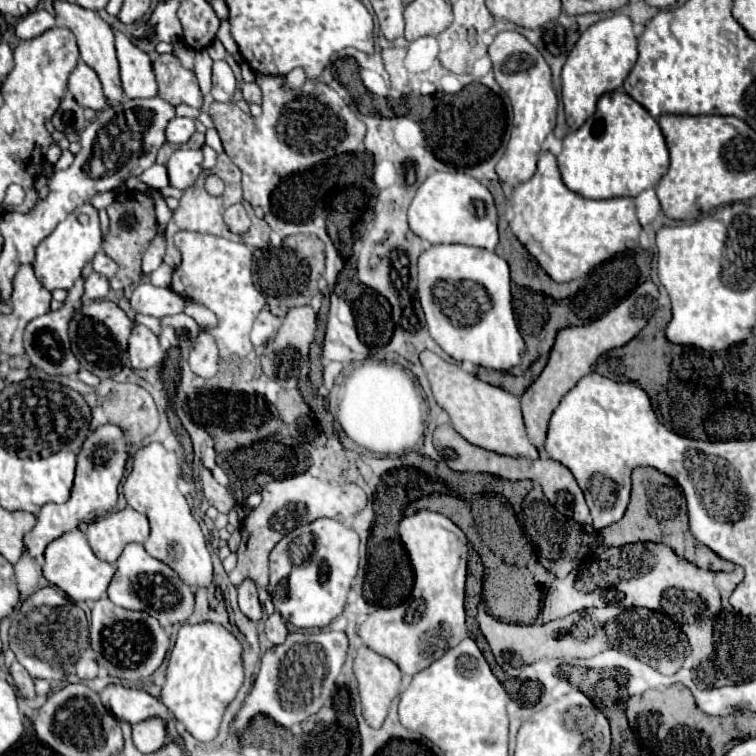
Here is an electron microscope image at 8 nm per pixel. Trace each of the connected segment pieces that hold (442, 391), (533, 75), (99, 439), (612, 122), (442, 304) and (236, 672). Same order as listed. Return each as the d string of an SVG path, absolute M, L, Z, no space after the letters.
M428 350L422 352L420 362L430 380L430 388L432 388L432 396L436 404L448 412L454 430L462 438L466 438L470 444L478 448L484 448L484 450L490 450L502 456L530 458L530 460L538 458L538 450L530 444L526 430L524 430L518 396L478 380L474 374L464 372L460 364L446 362L434 352L428 352Z
M500 32L490 44L488 56L494 64L496 82L510 98L514 112L514 126L518 128L518 132L512 132L502 160L496 164L496 174L500 182L514 188L534 176L540 146L556 126L558 98L552 86L552 72L546 60L520 32Z
M106 424L106 426L90 432L90 436L86 438L84 446L78 454L76 478L74 478L70 498L64 504L46 504L40 508L40 512L36 516L36 526L30 532L26 532L26 538L24 538L26 552L32 558L42 556L44 548L52 540L62 536L64 532L76 530L82 524L88 524L88 522L112 512L112 508L116 506L116 500L118 500L118 484L124 476L126 458L128 458L128 450L126 450L124 434L118 426Z
M614 90L598 100L594 118L562 142L558 168L564 184L592 200L630 196L654 188L668 170L668 148L658 122L626 92Z
M436 244L430 246L418 258L418 296L422 310L426 314L428 330L434 342L456 362L472 362L476 366L492 368L498 372L508 372L522 364L526 344L518 332L512 296L510 296L510 272L504 258L494 252L462 246L462 244Z
M212 622L184 624L168 658L162 702L186 728L186 732L190 732L200 742L208 742L216 738L224 710L236 698L242 682L242 644L234 638L234 634Z

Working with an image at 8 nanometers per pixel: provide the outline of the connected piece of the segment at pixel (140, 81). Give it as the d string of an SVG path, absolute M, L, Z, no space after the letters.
M116 32L116 56L120 64L120 82L126 98L152 98L158 92L152 62L144 50L138 50L128 36Z

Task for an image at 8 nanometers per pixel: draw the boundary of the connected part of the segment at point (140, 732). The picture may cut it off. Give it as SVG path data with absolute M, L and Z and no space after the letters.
M154 716L154 718L148 718L144 722L134 724L132 726L132 738L134 738L136 748L144 754L160 750L168 742L166 720Z

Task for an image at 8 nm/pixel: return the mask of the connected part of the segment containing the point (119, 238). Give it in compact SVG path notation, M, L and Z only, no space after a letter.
M124 192L114 200L114 204L108 206L108 216L110 216L110 234L106 236L102 248L120 266L118 274L110 280L110 286L114 290L124 290L130 284L138 284L142 278L140 260L142 260L142 254L146 252L146 248L150 246L152 238L156 236L156 228L158 228L154 200L148 194Z

